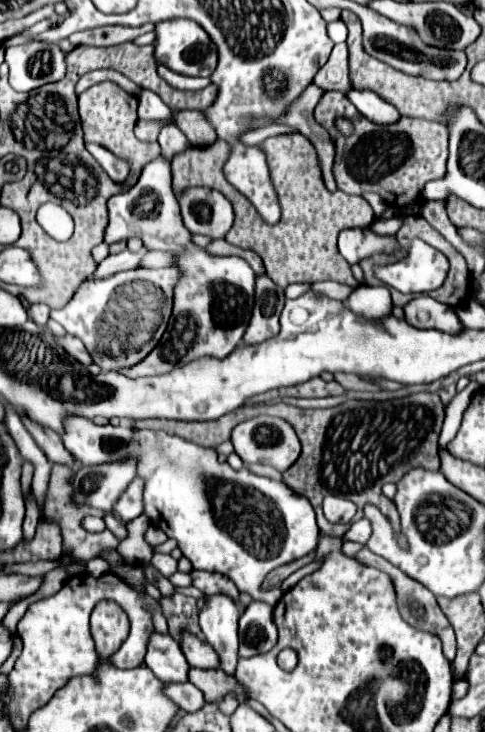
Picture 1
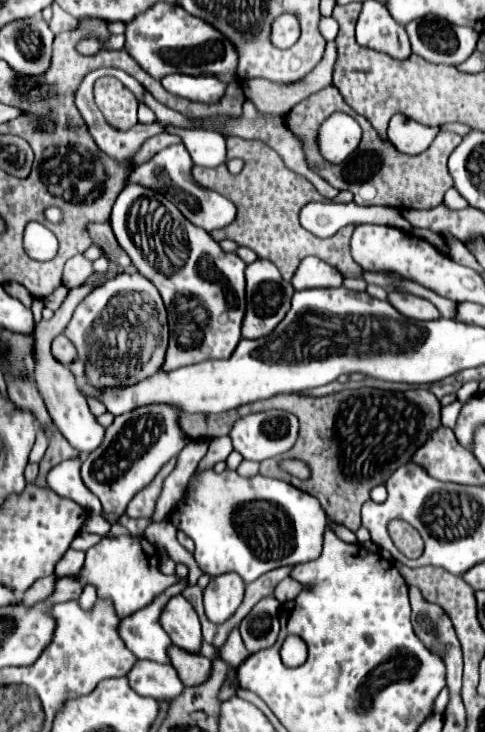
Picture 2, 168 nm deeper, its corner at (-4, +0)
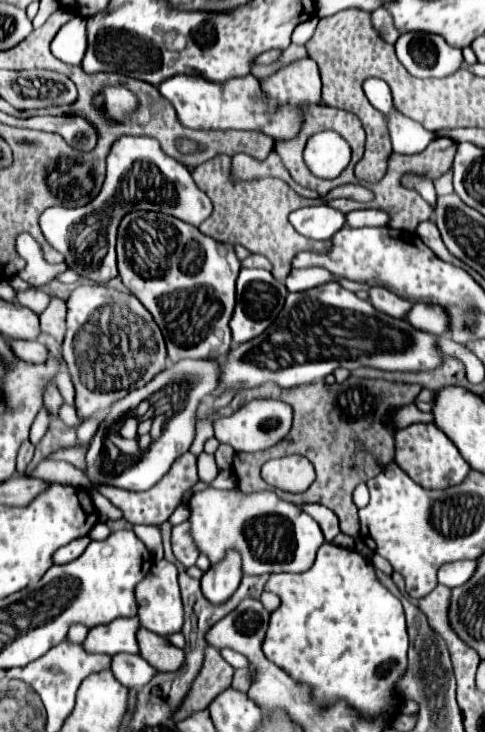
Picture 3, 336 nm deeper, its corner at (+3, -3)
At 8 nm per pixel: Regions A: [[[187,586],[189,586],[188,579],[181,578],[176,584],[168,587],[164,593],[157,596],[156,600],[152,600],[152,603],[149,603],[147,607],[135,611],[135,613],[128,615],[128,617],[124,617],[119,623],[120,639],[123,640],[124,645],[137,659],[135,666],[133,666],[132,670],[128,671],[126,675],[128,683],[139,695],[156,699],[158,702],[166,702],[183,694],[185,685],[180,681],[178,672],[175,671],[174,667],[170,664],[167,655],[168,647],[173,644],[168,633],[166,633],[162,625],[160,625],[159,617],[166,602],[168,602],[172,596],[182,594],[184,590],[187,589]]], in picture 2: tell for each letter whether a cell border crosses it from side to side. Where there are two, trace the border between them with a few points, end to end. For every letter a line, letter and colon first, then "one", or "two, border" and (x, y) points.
A: two, border (137, 660), (147, 658), (150, 661), (167, 662), (169, 664)

